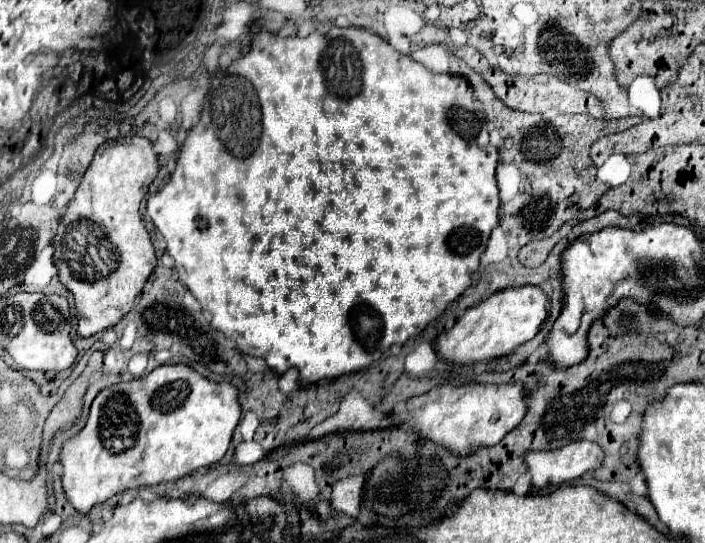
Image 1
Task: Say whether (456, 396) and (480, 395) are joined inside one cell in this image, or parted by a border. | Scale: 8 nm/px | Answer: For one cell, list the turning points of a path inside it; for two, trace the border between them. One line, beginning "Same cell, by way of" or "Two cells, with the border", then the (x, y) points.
Same cell, by way of (459, 391)

